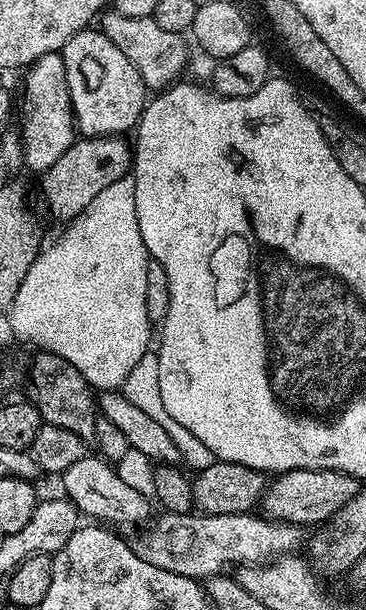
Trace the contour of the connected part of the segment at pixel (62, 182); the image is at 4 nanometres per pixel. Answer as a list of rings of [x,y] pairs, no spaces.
[[[125,136],[116,137],[82,137],[75,140],[72,147],[68,147],[68,151],[64,151],[64,155],[60,155],[60,159],[56,159],[56,163],[52,163],[52,167],[48,167],[48,171],[41,174],[42,181],[42,201],[46,204],[46,209],[61,223],[69,223],[75,217],[81,215],[84,207],[88,207],[88,203],[92,203],[92,199],[96,199],[96,195],[100,195],[100,191],[104,191],[104,187],[109,187],[112,183],[116,183],[116,179],[127,176],[132,169],[132,145]]]

